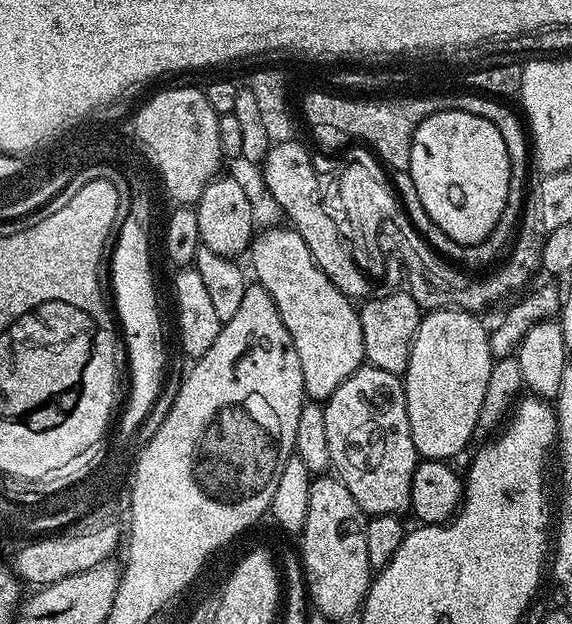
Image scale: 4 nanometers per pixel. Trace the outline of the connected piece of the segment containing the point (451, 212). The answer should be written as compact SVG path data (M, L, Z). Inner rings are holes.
M447 108L430 114L414 130L407 175L412 178L414 190L418 190L418 198L422 198L422 206L426 206L426 214L443 232L450 234L456 244L480 244L494 231L504 212L512 163L506 142L502 142L502 134L498 134L494 122L470 114L467 108Z

